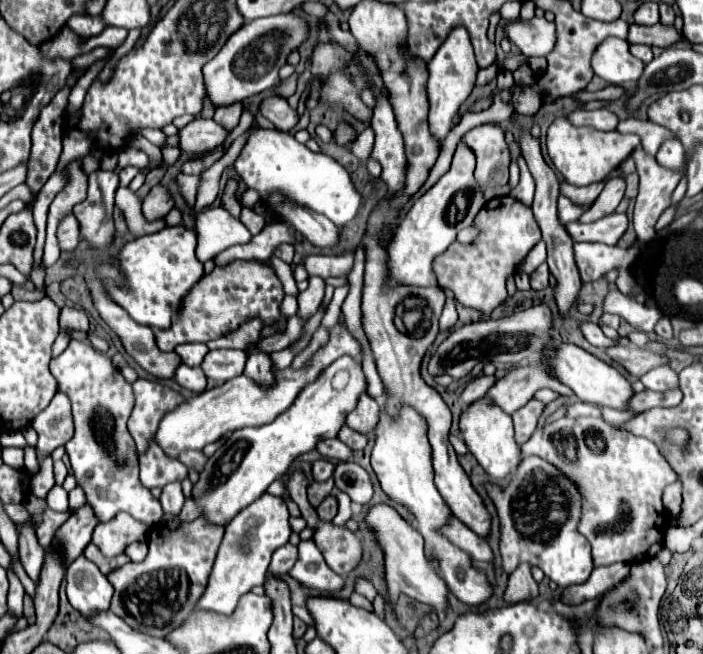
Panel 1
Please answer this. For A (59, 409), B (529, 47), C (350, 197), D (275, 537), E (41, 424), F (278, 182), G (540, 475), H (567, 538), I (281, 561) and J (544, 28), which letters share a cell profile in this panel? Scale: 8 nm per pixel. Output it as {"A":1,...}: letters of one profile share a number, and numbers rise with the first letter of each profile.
{"A":1,"B":2,"C":3,"D":4,"E":1,"F":3,"G":5,"H":5,"I":6,"J":2}

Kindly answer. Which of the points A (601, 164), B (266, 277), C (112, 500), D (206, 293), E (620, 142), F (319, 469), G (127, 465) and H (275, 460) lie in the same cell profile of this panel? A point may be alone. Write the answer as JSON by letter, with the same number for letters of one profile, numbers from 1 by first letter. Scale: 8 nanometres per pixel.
{"A":1,"B":2,"C":3,"D":2,"E":1,"F":4,"G":3,"H":5}

